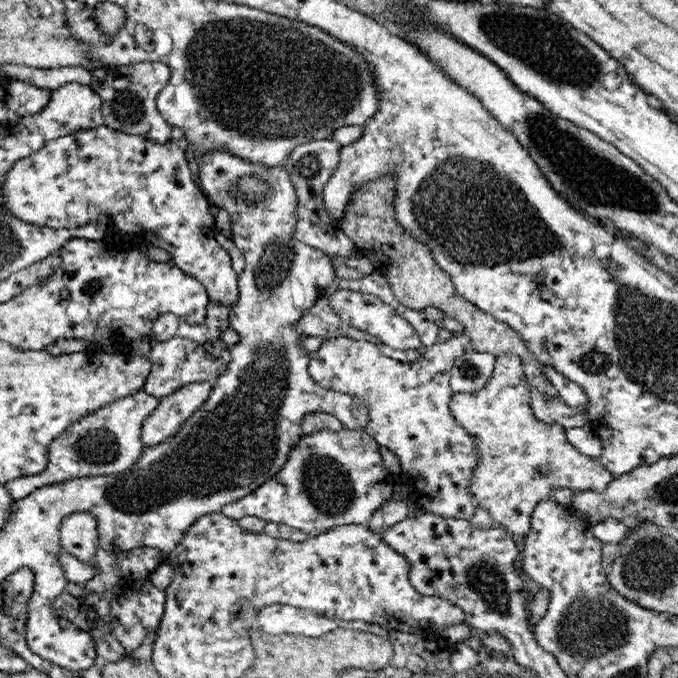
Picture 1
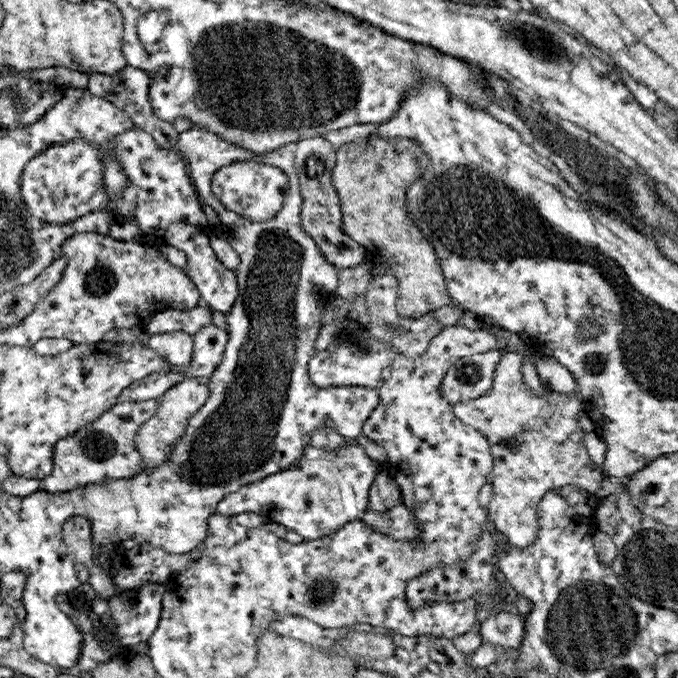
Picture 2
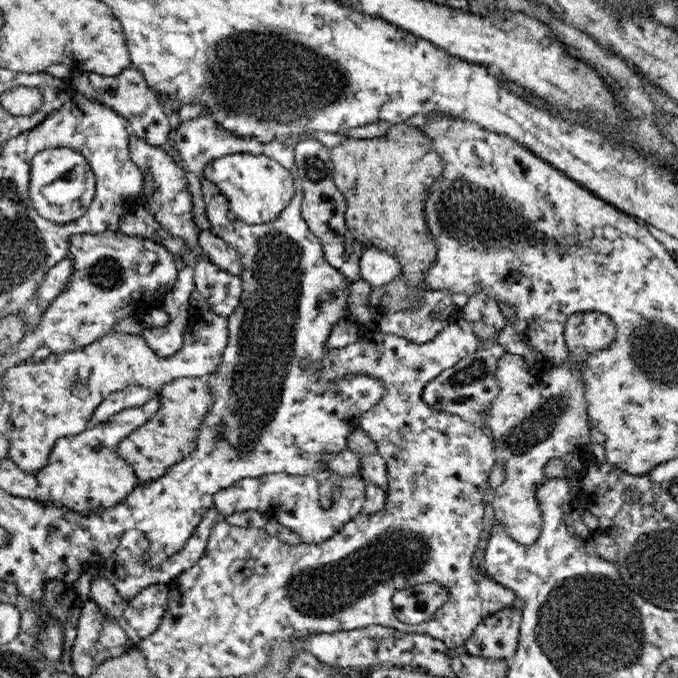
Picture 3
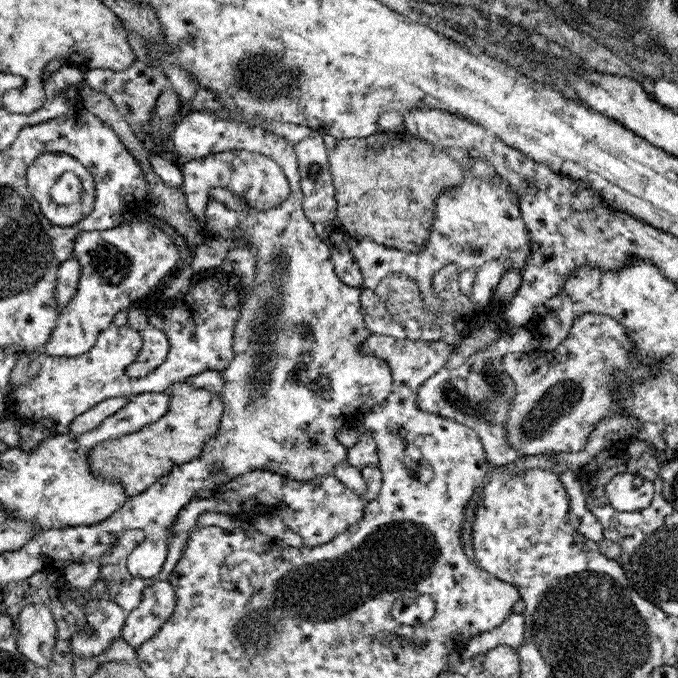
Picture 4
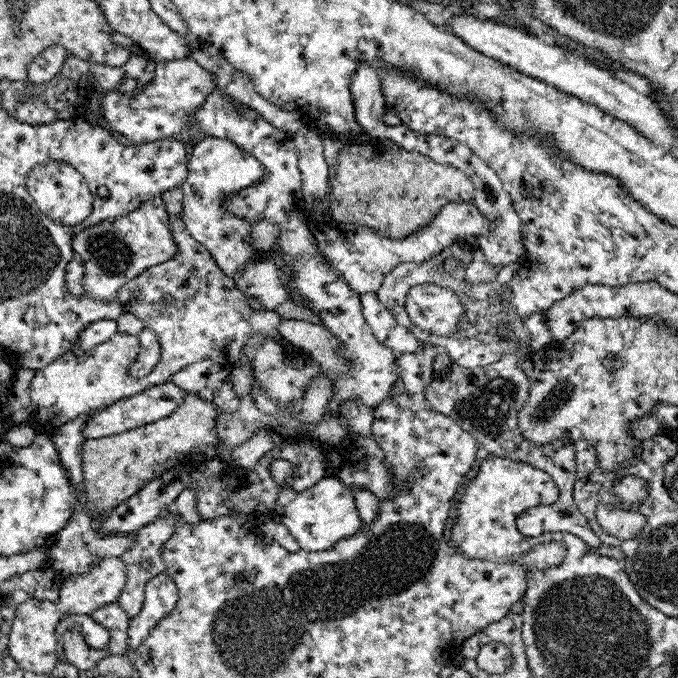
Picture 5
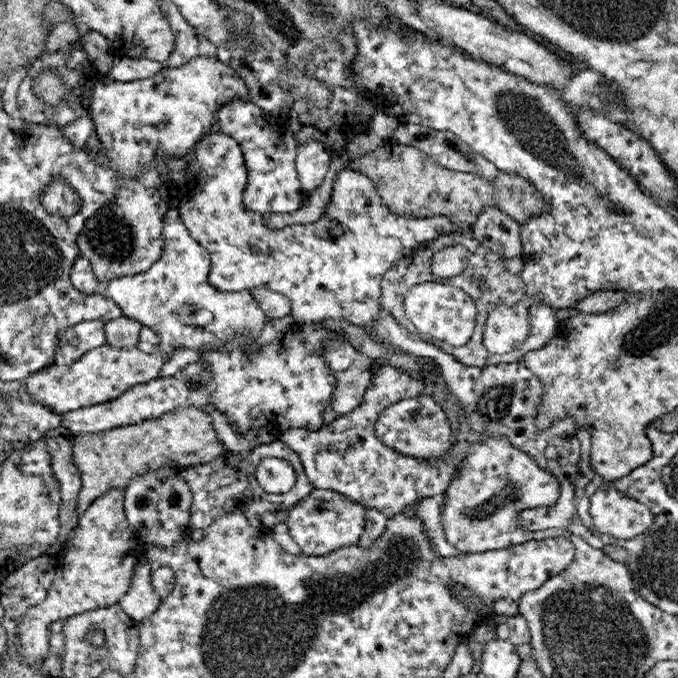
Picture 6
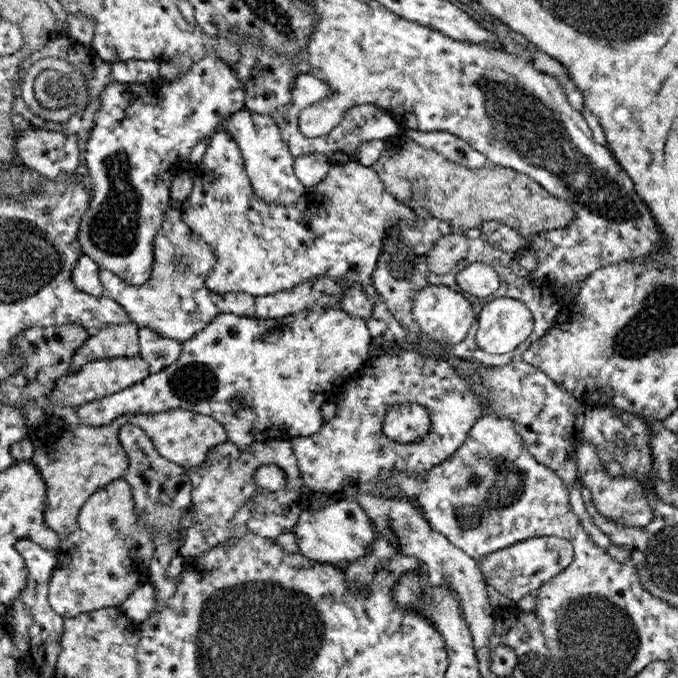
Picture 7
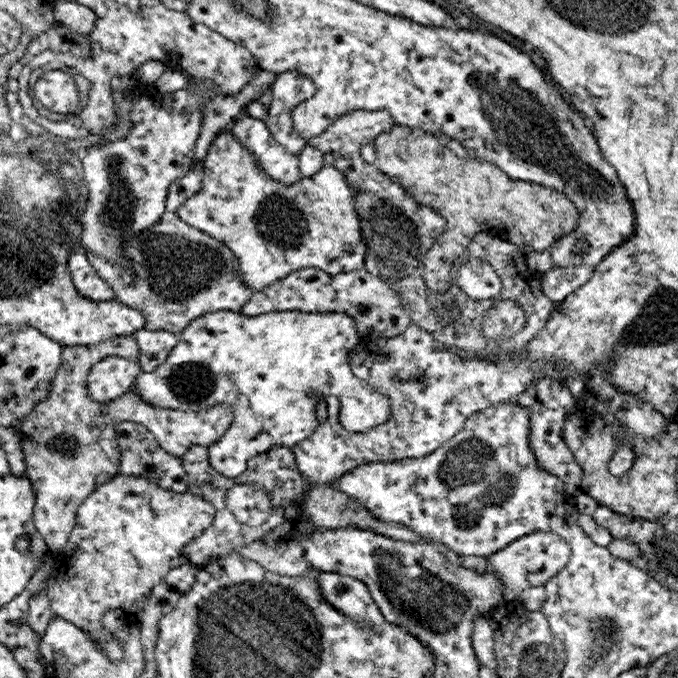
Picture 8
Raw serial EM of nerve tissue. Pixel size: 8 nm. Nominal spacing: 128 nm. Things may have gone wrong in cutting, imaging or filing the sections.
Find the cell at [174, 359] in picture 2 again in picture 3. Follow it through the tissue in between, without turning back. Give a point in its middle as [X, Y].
[167, 341]

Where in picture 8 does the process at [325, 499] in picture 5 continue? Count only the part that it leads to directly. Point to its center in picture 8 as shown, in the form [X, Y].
[414, 587]

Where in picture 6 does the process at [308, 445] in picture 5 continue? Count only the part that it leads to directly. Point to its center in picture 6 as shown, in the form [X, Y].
[223, 486]

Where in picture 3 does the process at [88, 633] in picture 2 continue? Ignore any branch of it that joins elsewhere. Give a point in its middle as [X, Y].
[17, 662]

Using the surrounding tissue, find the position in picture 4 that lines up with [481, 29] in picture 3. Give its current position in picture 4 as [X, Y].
[481, 29]

